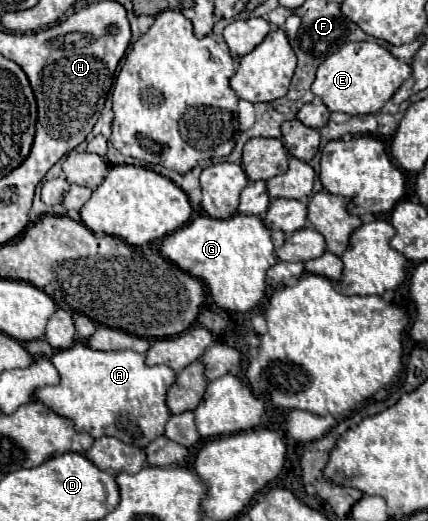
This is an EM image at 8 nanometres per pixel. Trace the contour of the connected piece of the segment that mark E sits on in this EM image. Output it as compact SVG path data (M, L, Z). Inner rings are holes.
M348 42L336 54L326 58L312 84L312 92L324 100L330 112L346 112L350 116L374 114L394 96L404 80L412 76L412 68L392 56L384 46L376 42Z

